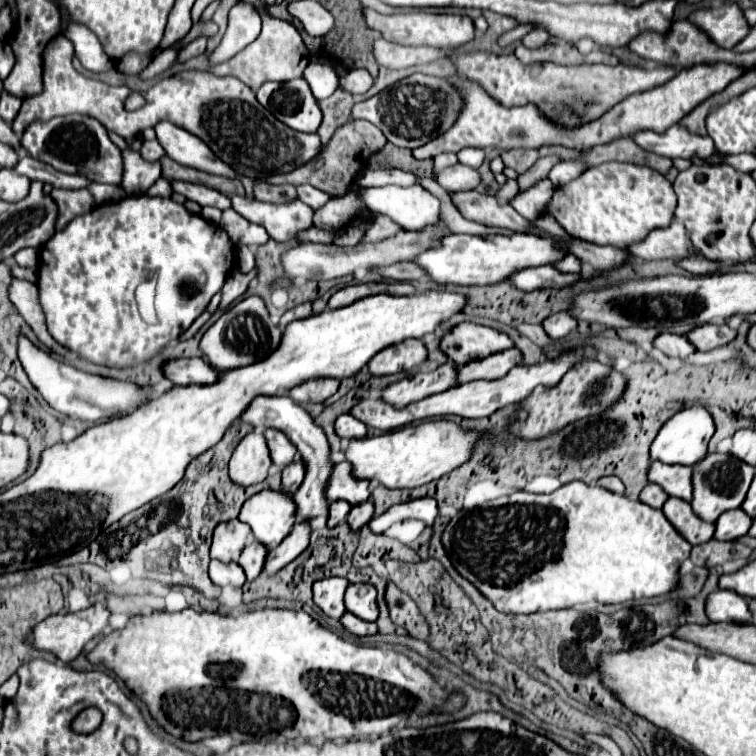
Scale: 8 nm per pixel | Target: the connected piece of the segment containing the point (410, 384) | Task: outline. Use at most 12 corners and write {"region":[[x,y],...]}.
{"region":[[458,364],[418,372],[384,388],[382,398],[406,406],[458,386]]}

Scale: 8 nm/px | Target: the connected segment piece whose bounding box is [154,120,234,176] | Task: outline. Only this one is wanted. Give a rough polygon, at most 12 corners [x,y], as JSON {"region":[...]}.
{"region":[[162,120],[158,142],[172,160],[234,176],[202,140]]}

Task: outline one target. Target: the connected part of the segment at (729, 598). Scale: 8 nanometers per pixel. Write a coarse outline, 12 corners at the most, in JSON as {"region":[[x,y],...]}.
{"region":[[732,590],[706,600],[710,622],[748,624],[748,600]]}

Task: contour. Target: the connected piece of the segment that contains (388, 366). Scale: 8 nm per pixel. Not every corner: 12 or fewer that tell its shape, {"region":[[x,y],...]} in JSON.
{"region":[[420,340],[388,346],[368,368],[376,376],[412,370],[426,358]]}

